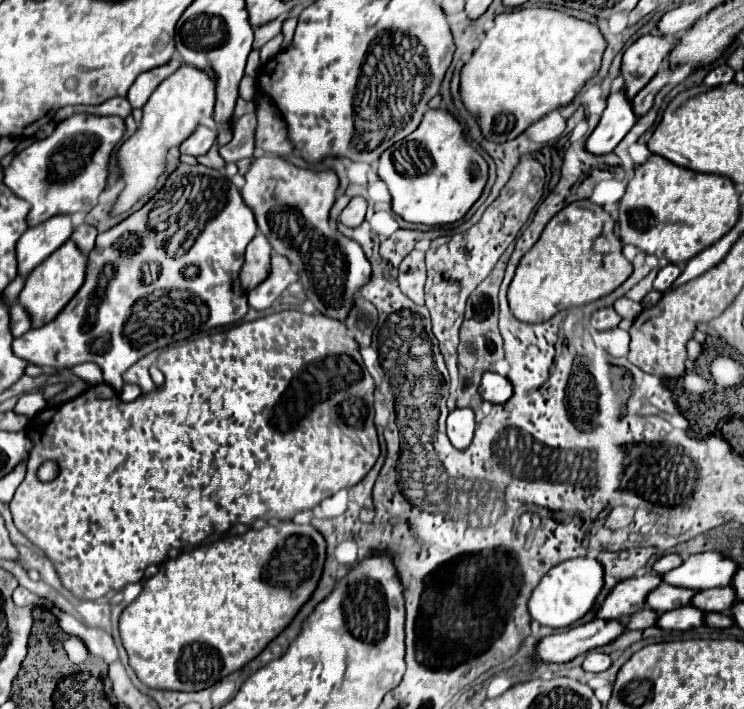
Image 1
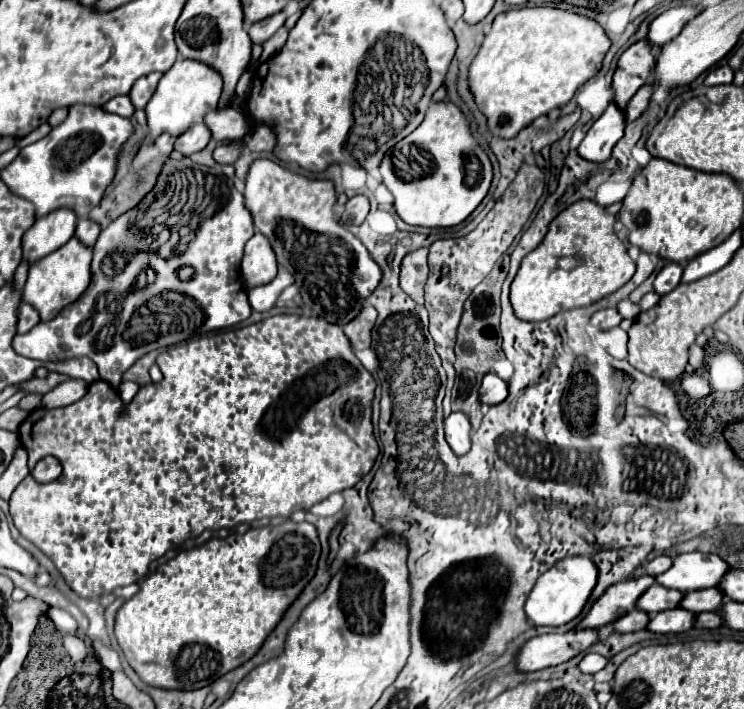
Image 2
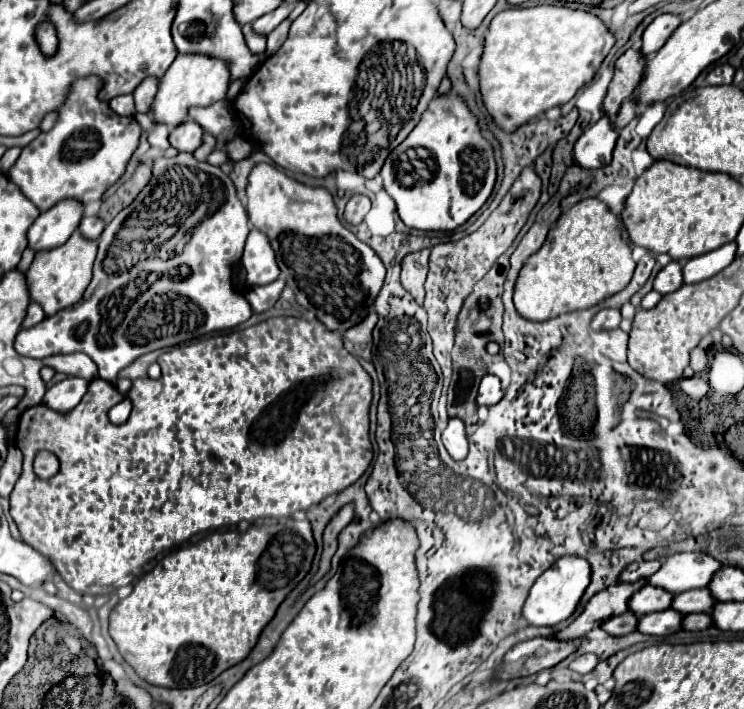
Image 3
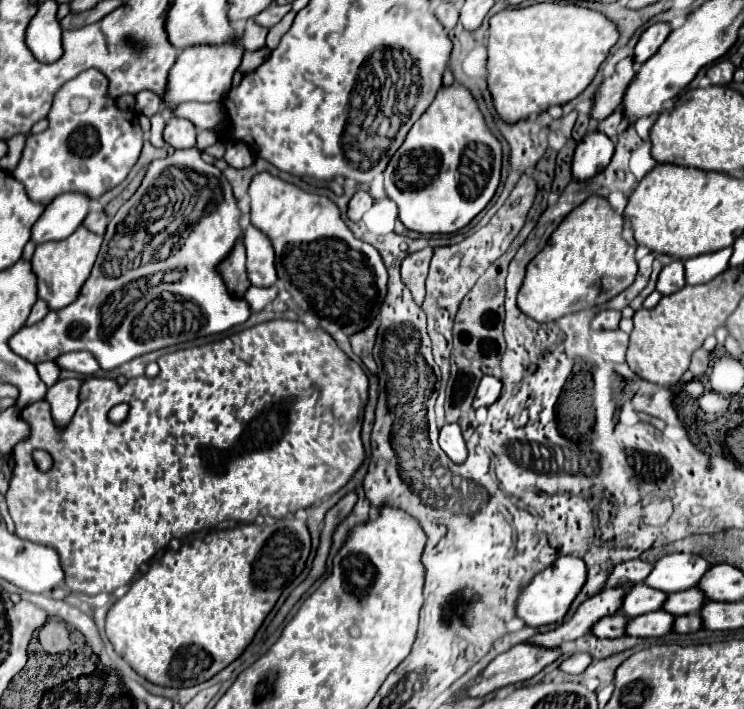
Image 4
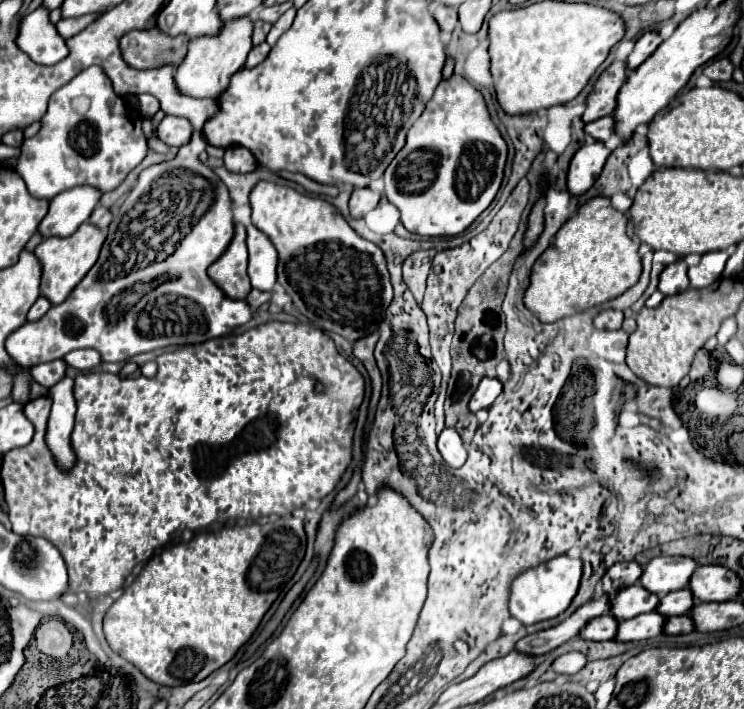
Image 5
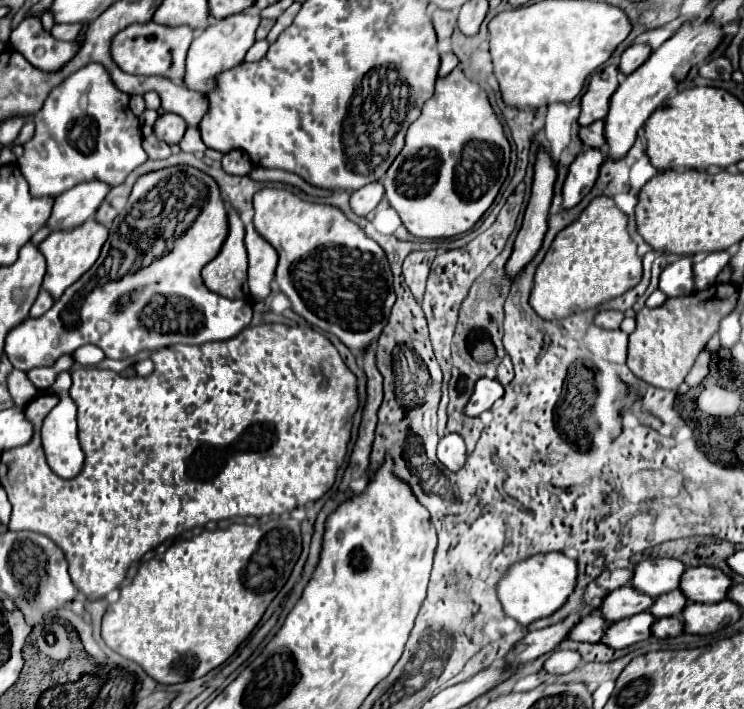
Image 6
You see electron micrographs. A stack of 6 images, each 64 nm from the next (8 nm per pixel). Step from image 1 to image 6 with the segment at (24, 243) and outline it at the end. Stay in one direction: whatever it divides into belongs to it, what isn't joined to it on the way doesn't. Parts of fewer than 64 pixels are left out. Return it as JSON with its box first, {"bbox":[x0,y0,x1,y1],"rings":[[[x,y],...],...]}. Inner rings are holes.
{"bbox":[46,182,110,232],"rings":[[[82,182],[80,186],[66,190],[64,194],[56,196],[46,226],[52,232],[74,230],[76,226],[84,224],[88,218],[94,216],[108,192],[110,186],[104,186],[102,182]]]}

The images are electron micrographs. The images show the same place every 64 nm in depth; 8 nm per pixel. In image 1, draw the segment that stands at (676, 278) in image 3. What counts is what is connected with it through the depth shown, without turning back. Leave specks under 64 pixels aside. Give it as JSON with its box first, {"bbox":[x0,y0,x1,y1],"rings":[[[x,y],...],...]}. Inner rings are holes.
{"bbox":[654,264,680,292],"rings":[[[666,264],[664,268],[660,268],[660,272],[658,272],[656,280],[654,280],[654,290],[666,292],[678,276],[680,276],[680,268],[676,264]]]}

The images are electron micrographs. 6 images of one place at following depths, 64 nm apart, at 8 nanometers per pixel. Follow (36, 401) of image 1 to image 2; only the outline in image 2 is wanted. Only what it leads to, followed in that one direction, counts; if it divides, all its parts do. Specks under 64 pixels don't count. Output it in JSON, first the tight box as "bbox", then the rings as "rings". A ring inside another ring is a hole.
{"bbox":[18,394,42,412],"rings":[[[26,394],[26,396],[20,400],[20,404],[18,404],[18,408],[26,410],[26,412],[32,412],[32,410],[36,410],[36,408],[40,408],[40,406],[42,406],[42,396],[40,396],[40,394]]]}

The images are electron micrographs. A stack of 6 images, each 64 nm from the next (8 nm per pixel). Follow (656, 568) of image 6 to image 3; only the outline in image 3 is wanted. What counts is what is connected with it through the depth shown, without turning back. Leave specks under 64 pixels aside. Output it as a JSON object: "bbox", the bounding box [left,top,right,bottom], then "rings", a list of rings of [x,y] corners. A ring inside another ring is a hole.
{"bbox":[648,552,722,594],"rings":[[[704,552],[674,554],[664,560],[664,566],[648,578],[648,584],[680,594],[694,588],[706,588],[722,564]]]}

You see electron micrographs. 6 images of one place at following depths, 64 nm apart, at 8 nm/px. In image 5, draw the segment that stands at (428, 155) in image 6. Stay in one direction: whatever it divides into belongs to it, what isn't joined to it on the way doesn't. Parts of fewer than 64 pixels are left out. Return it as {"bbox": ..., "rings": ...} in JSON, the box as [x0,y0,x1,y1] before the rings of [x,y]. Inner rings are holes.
{"bbox":[384,74,506,236],"rings":[[[454,74],[450,80],[440,82],[426,110],[408,130],[404,148],[384,172],[384,194],[400,210],[400,220],[408,232],[420,236],[456,236],[464,232],[494,200],[502,184],[506,154],[506,142],[490,120],[482,94],[468,80]]]}

